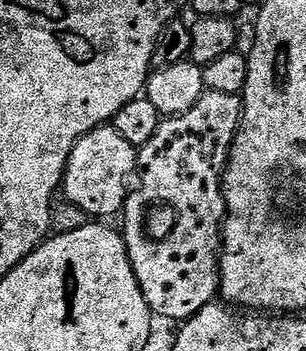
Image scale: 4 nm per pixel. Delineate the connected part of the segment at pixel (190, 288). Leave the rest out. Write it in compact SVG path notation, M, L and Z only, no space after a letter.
M207 90L192 108L188 108L188 112L175 118L163 117L156 128L156 136L138 150L136 185L126 199L120 230L126 240L132 272L136 272L140 292L144 292L144 300L155 319L171 318L177 324L185 323L219 297L218 265L222 224L226 220L222 174L226 171L241 119L242 99L239 95Z

